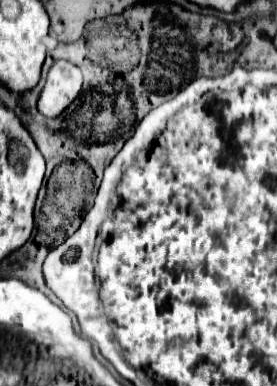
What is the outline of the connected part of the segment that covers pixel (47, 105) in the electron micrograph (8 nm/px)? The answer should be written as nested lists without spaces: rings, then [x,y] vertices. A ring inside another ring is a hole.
[[[56,61],[46,79],[46,87],[38,99],[38,111],[44,117],[60,117],[82,91],[82,71],[68,63]]]

